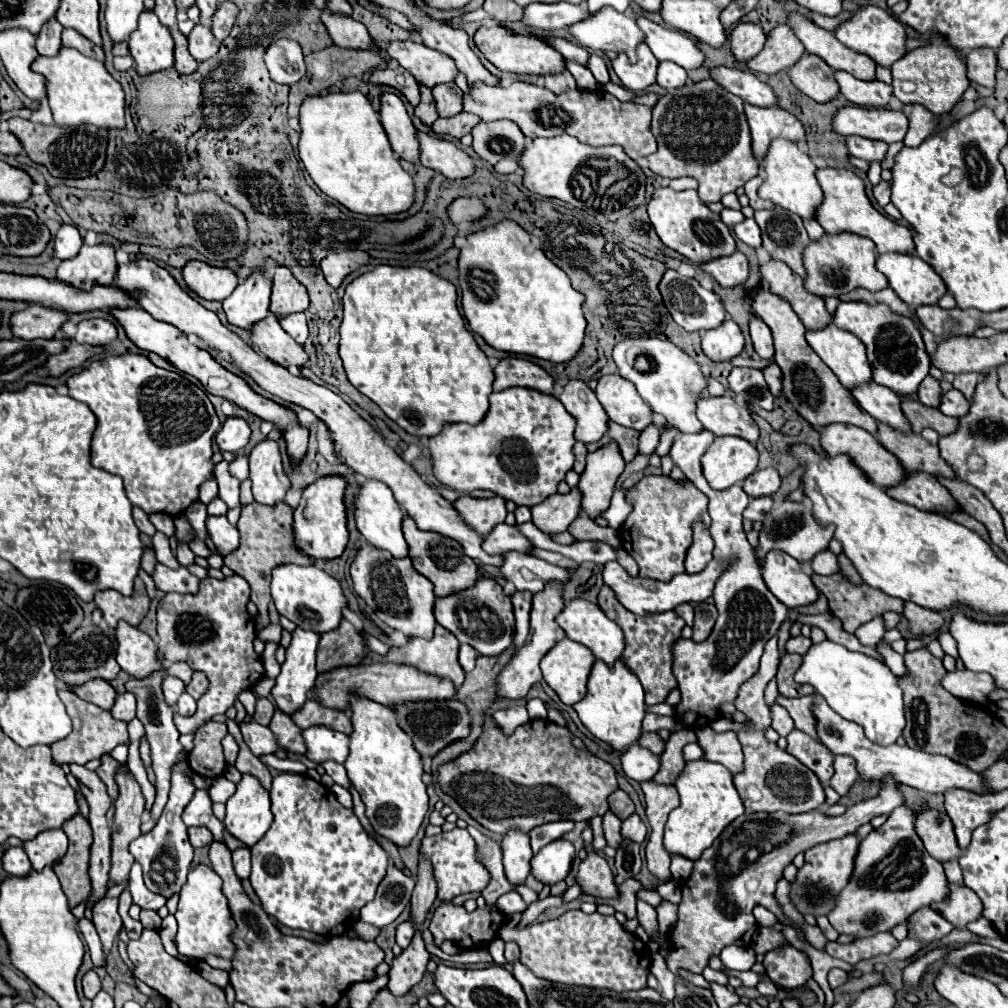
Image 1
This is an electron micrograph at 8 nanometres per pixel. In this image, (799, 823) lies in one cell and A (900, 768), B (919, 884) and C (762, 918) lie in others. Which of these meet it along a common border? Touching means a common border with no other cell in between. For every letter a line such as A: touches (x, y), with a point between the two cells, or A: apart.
A: touches (893, 780)
B: touches (895, 808)
C: touches (767, 909)

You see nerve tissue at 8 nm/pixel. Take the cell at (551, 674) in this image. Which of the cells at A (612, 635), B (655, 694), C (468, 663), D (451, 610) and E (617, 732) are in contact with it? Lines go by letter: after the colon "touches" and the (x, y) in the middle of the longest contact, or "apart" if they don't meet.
A: touches (583, 645)
B: apart
C: apart
D: apart
E: touches (586, 683)

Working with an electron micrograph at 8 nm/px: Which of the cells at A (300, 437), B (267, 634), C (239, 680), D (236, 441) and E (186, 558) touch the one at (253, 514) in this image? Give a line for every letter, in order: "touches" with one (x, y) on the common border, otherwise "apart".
A: apart
B: touches (264, 627)
C: touches (246, 582)
D: apart
E: apart

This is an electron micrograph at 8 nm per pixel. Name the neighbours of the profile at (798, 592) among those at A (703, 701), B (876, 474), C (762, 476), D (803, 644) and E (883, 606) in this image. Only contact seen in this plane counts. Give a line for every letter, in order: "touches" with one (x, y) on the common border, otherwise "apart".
A: touches (771, 591)
B: apart
C: apart
D: apart
E: touches (815, 585)

